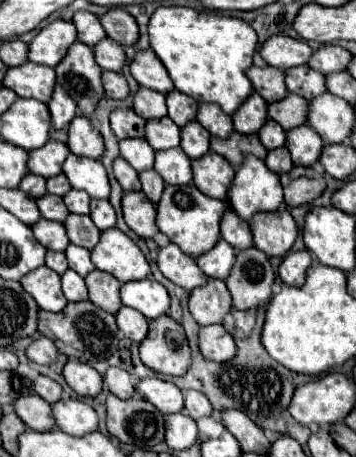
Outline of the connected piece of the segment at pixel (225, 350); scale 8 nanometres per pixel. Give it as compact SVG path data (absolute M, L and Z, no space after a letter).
M207 325L199 331L199 349L209 361L231 361L237 355L235 339L223 325Z

